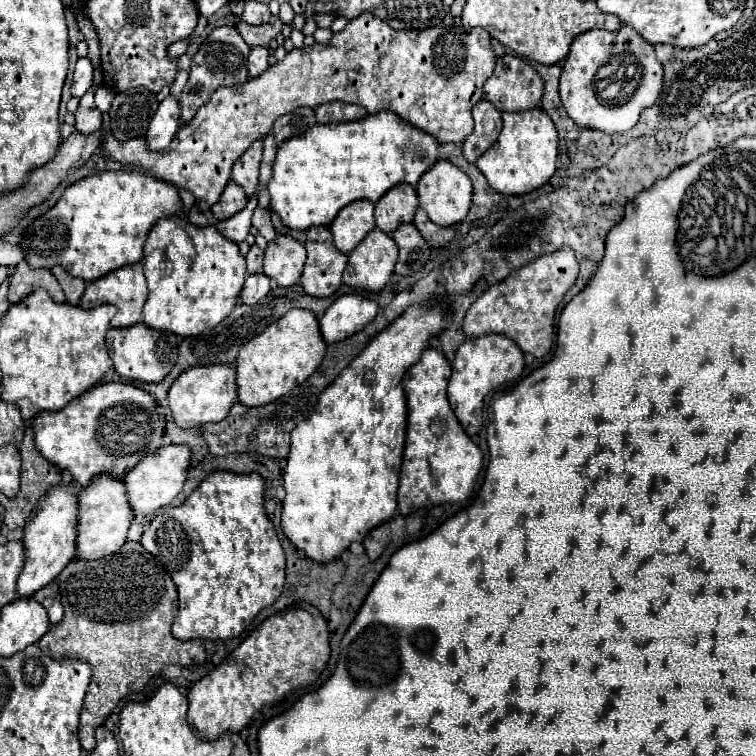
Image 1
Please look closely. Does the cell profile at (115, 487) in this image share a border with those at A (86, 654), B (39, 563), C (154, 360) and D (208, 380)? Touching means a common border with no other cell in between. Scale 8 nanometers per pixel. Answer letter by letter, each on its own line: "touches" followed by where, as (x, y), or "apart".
A: touches (101, 557)
B: touches (76, 525)
C: apart
D: apart

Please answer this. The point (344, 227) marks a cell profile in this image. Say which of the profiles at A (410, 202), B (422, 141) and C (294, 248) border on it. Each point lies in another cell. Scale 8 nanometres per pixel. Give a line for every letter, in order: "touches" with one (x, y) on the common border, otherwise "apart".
A: touches (373, 215)
B: touches (350, 203)
C: apart

